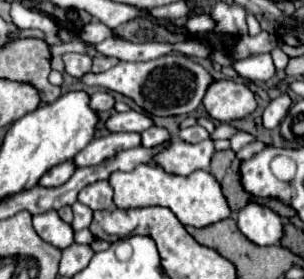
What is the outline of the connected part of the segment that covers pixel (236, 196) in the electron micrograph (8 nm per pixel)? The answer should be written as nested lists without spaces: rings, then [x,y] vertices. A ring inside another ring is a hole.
[[[231,149],[217,151],[213,155],[213,159],[211,159],[211,175],[221,183],[223,195],[225,195],[233,215],[237,215],[237,211],[241,211],[241,207],[245,207],[245,203],[253,201],[253,197],[241,185],[239,159],[235,157],[235,153]]]

